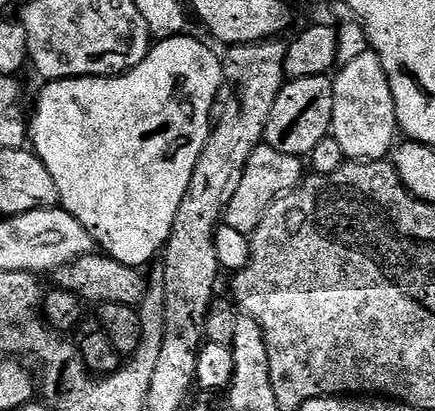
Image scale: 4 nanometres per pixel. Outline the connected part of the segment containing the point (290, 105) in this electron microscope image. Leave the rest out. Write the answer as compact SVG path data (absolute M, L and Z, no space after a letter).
M328 76L288 80L283 90L278 94L278 98L274 98L274 106L270 109L270 118L266 118L263 143L269 144L274 150L282 150L282 154L290 154L301 158L311 157L314 146L318 146L318 142L322 142L322 138L330 135L333 114L334 86Z

